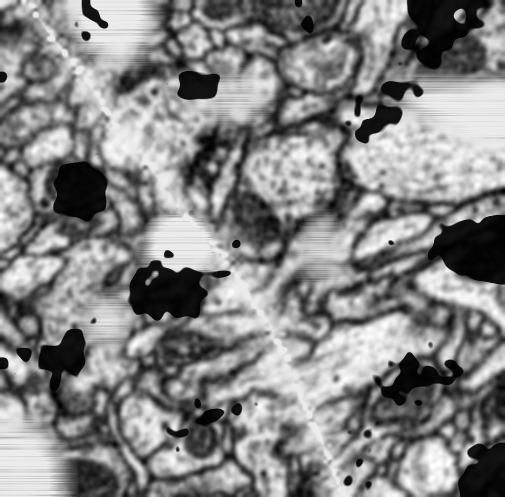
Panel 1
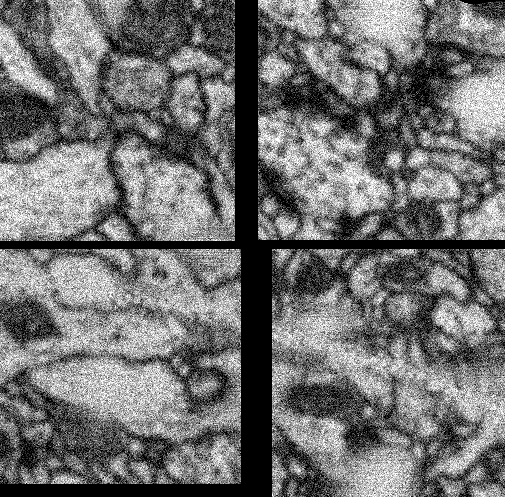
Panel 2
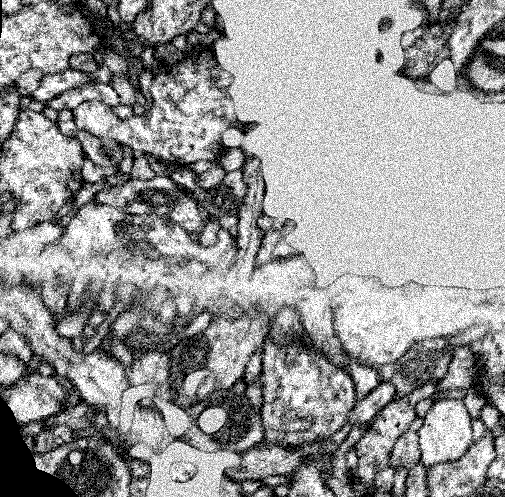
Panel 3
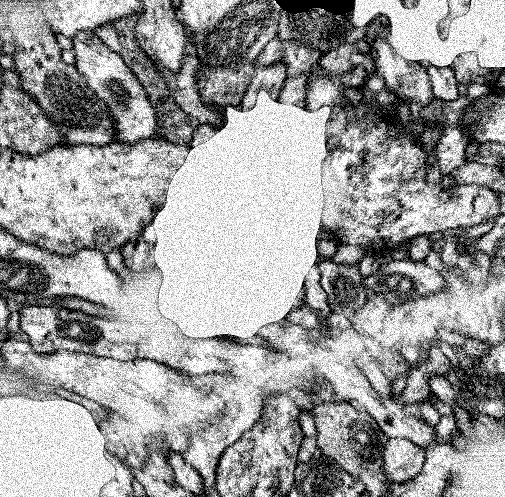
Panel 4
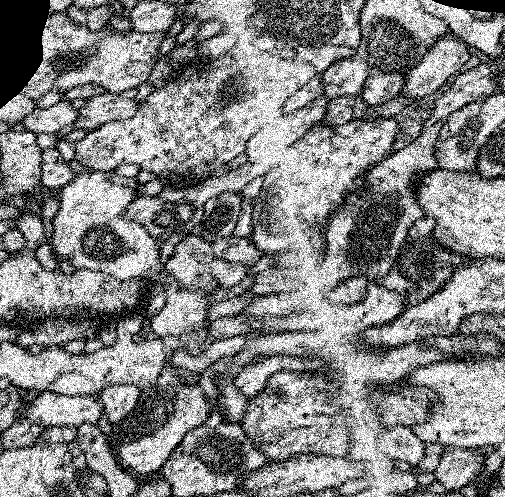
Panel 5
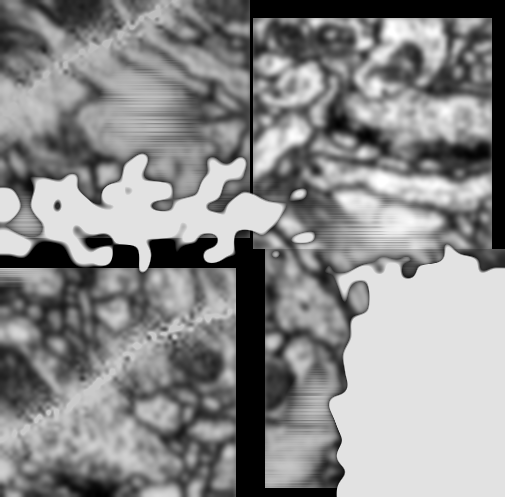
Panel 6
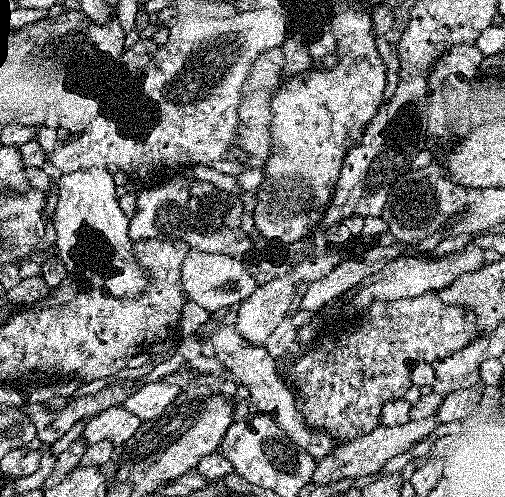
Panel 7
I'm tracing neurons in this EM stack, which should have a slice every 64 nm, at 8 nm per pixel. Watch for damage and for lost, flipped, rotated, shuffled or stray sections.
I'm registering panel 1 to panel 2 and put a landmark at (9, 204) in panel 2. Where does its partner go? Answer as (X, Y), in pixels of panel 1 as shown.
(460, 161)

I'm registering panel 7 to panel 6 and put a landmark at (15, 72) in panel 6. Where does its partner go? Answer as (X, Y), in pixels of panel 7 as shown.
(483, 264)

